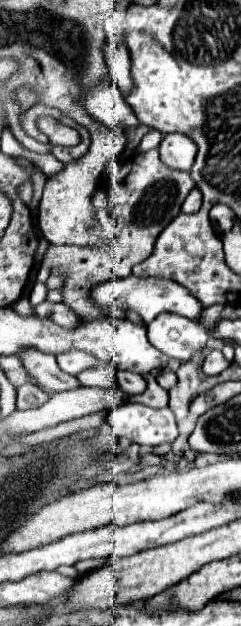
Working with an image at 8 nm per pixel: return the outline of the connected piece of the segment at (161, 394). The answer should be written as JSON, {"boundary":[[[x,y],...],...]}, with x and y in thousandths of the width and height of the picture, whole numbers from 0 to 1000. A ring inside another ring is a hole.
{"boundary":[[[622,596],[593,597],[610,609],[610,625],[585,631],[544,631],[510,641],[510,647],[527,644],[585,644],[585,647],[618,647],[618,650],[693,650],[701,647],[701,628],[685,621],[660,618],[647,605]]]}

